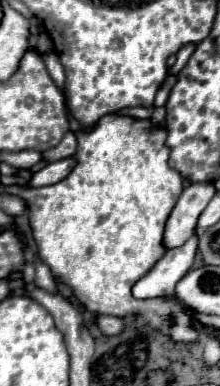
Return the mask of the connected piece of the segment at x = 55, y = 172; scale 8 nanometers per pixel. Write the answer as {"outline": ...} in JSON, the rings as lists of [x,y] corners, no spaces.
{"outline":[[[69,156],[69,158],[63,158],[59,162],[51,162],[47,164],[45,168],[41,168],[39,172],[33,174],[29,186],[51,186],[51,184],[57,184],[61,180],[65,180],[69,176],[69,172],[73,170],[73,166],[77,164],[77,158]]]}

